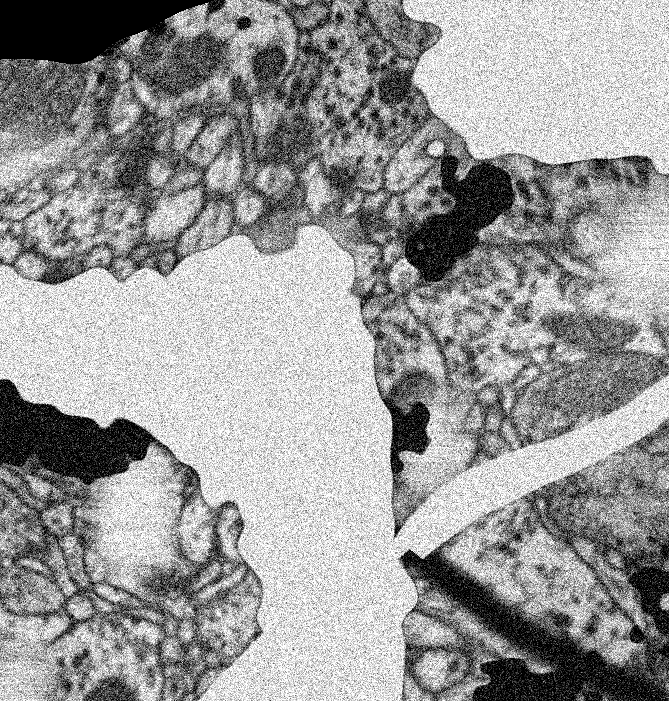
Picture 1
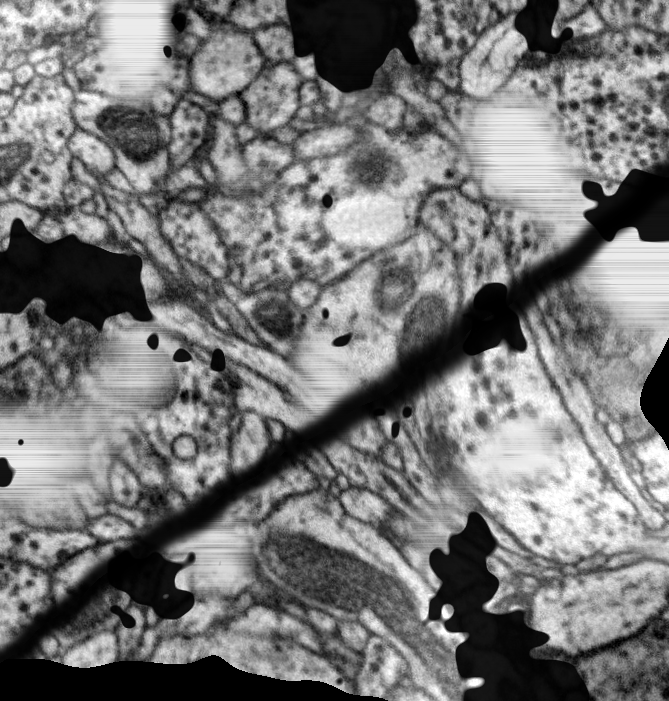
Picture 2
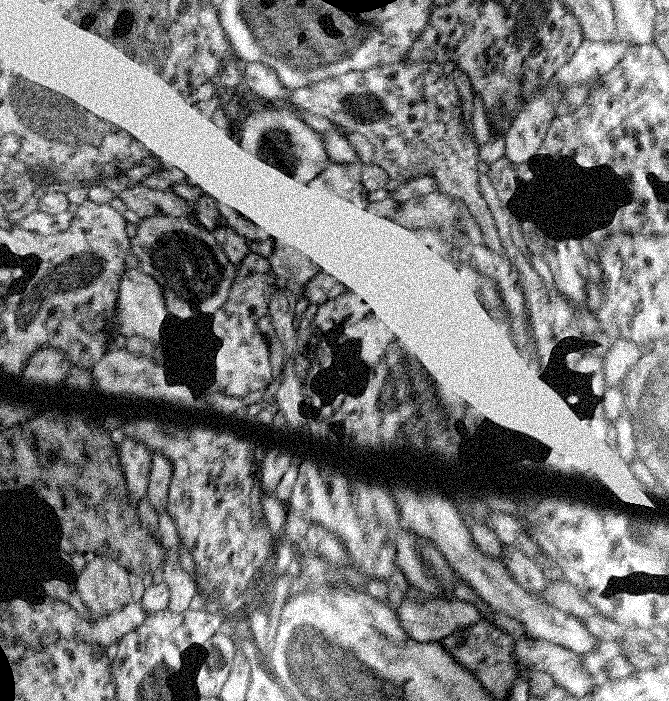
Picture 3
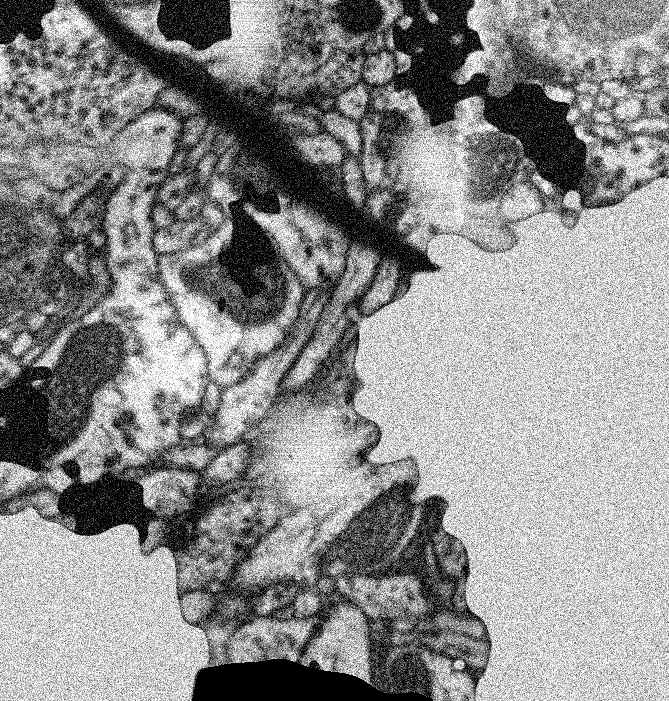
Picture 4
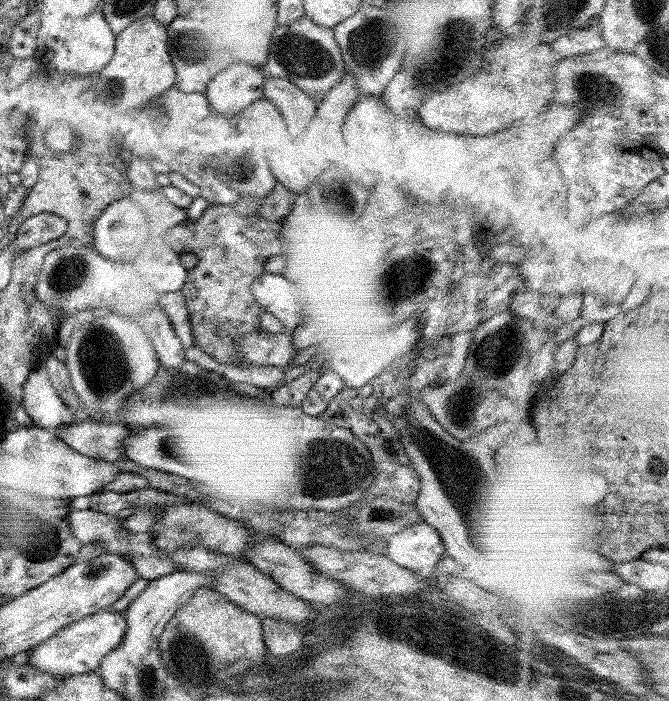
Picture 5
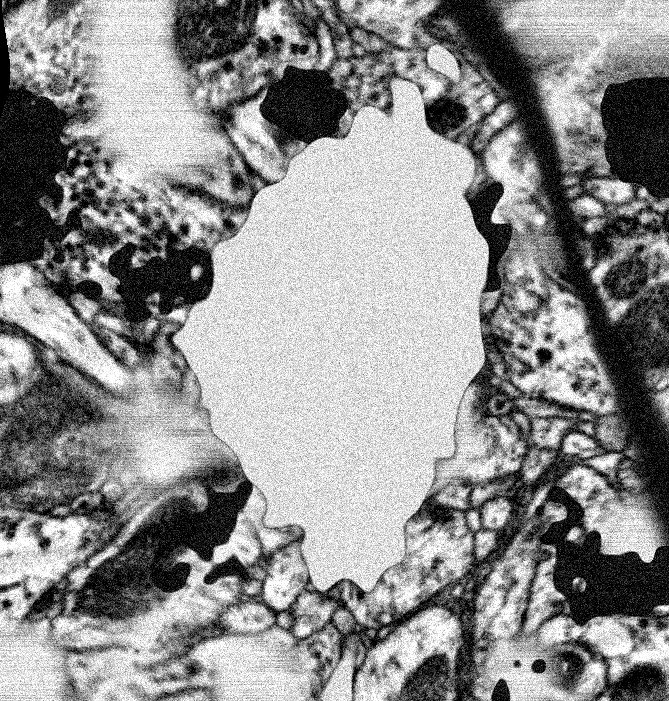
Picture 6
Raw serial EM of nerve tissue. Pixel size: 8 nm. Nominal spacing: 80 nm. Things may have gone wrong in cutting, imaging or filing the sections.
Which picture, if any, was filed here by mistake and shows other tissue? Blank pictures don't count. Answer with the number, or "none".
5

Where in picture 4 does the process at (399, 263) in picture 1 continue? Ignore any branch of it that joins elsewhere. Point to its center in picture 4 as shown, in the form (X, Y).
(102, 397)

